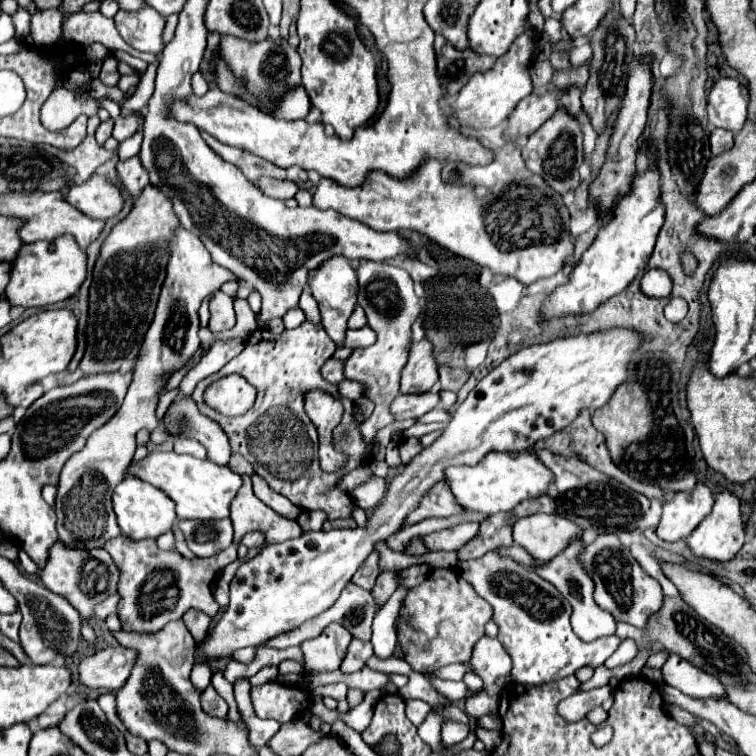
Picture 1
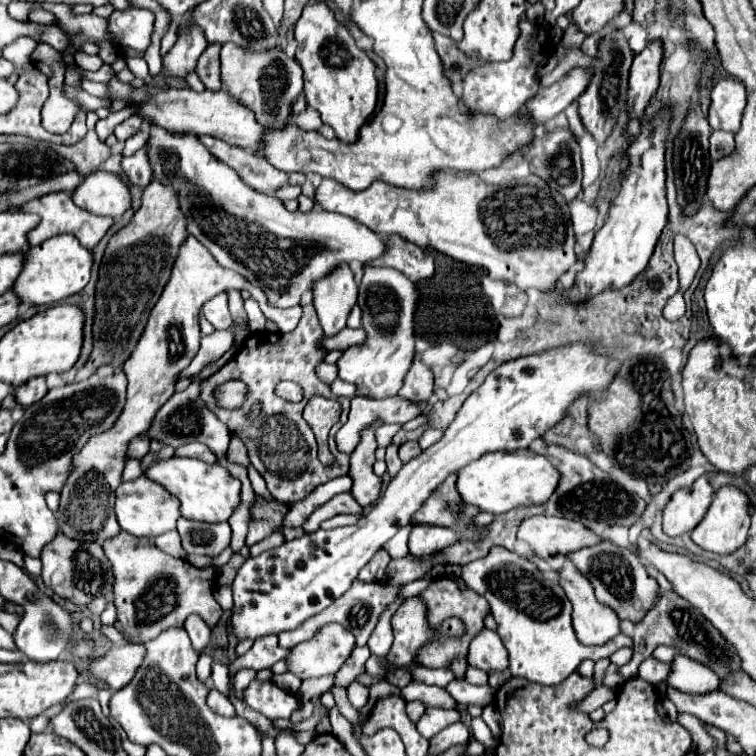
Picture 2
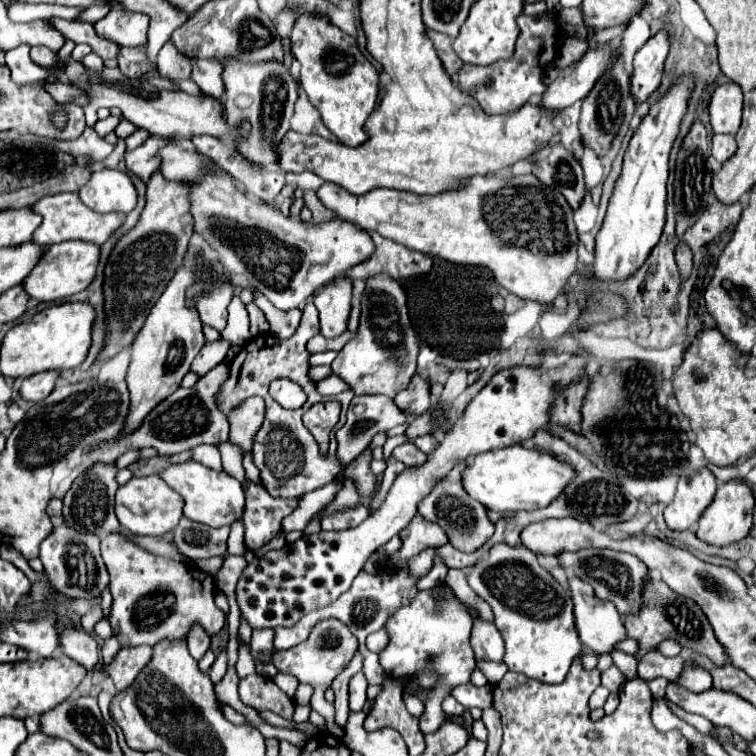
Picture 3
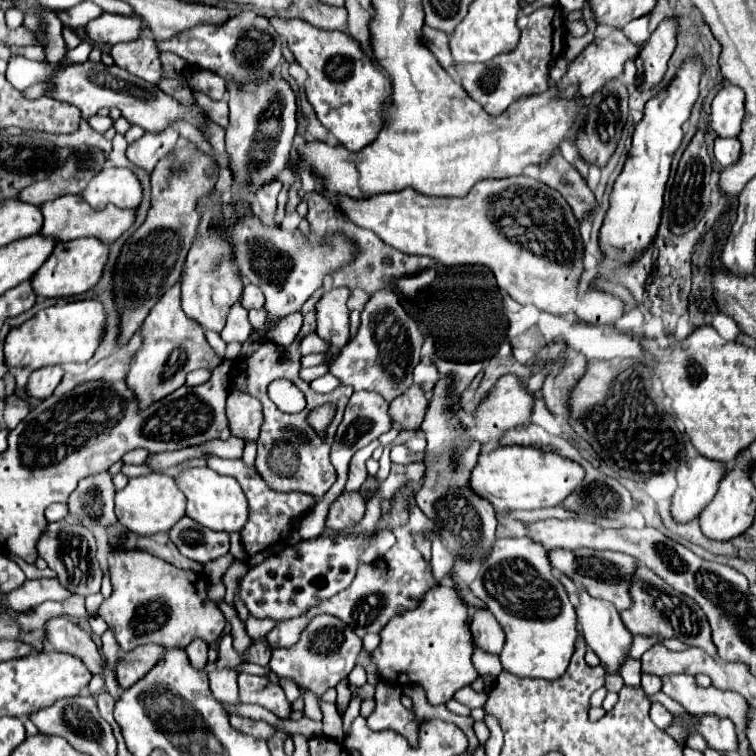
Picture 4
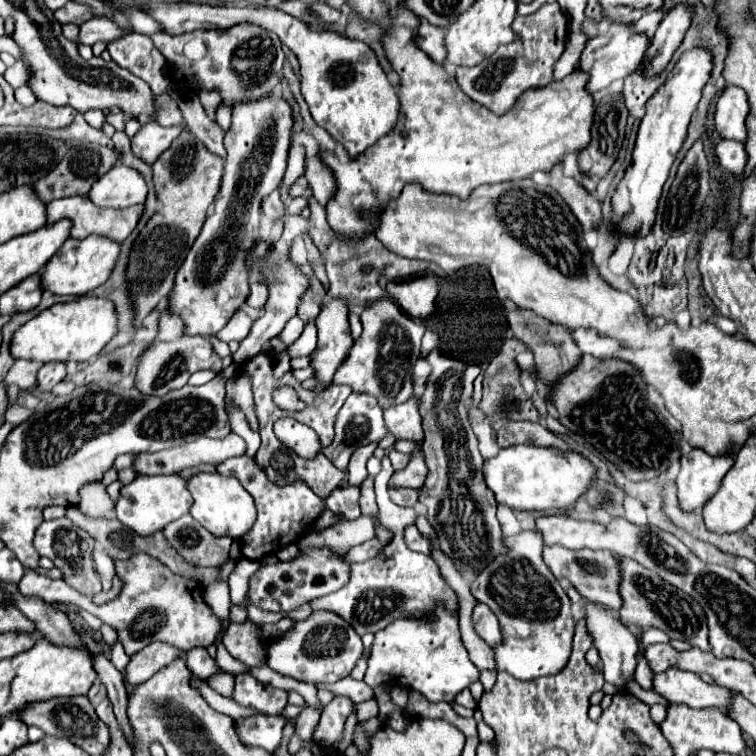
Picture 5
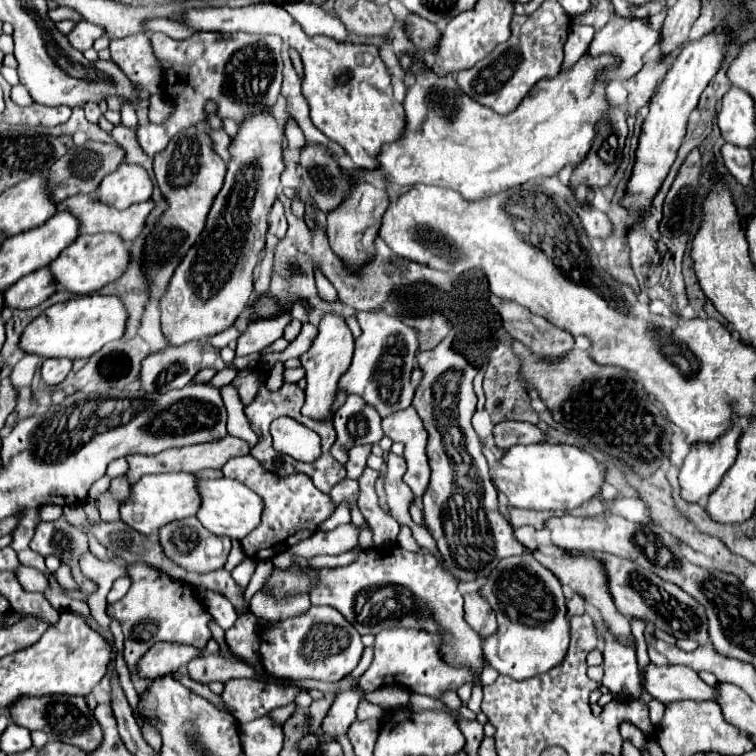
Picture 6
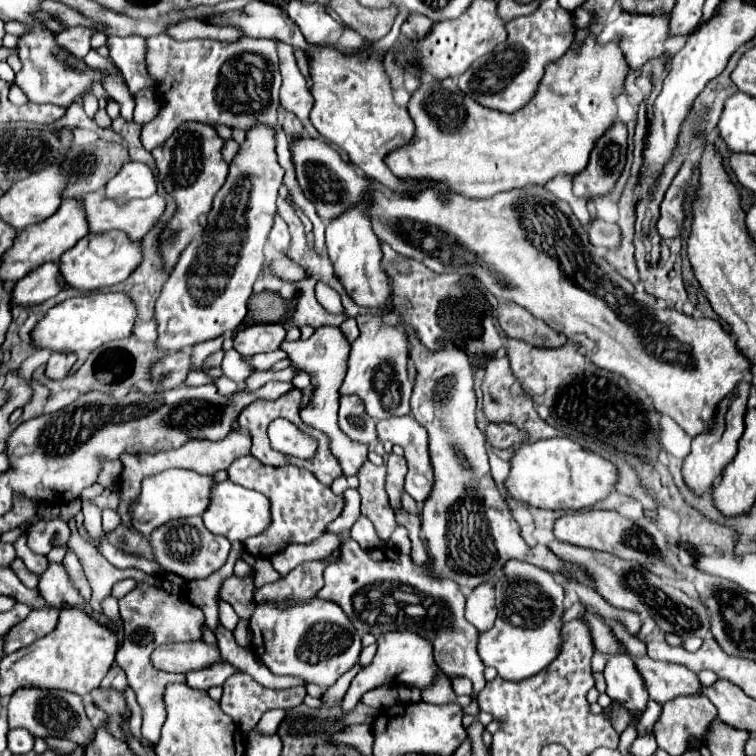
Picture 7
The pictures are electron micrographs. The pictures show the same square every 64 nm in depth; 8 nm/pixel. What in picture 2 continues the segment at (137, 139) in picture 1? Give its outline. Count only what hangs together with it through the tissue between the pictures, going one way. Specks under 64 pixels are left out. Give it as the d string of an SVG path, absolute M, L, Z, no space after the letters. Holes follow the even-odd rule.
M142 128L140 132L136 132L134 136L130 136L126 142L124 142L124 156L132 156L136 150L140 150L144 144L146 144L146 140L148 140L148 130L146 128Z

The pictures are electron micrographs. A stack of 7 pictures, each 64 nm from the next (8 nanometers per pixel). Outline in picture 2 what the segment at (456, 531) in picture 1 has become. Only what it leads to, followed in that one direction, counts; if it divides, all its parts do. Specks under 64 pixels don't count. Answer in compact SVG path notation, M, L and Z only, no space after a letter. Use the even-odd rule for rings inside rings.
M418 524L408 538L408 546L412 554L432 554L456 542L458 542L458 534L452 528L430 526L430 524Z

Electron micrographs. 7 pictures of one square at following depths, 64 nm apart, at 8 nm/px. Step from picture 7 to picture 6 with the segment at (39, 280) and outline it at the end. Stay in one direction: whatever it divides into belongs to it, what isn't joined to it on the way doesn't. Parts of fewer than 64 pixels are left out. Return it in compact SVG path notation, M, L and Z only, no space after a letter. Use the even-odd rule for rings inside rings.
M40 268L22 280L18 280L12 288L4 292L4 308L28 310L42 304L50 294L54 294L54 282L48 268Z

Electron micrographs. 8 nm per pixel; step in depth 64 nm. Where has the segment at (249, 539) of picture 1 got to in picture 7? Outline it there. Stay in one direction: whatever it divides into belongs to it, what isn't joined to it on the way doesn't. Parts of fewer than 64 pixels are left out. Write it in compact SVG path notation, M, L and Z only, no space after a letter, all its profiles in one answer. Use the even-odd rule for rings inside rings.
M248 454L242 456L240 460L234 460L234 464L230 464L226 472L232 482L244 488L258 490L270 500L270 528L244 542L246 552L252 554L254 558L270 558L282 552L292 542L304 544L316 540L326 532L326 524L332 522L342 512L344 506L342 496L336 496L330 488L322 486L314 478L314 474L310 474L304 468L296 468L296 466L272 468L272 466L264 466L260 460Z

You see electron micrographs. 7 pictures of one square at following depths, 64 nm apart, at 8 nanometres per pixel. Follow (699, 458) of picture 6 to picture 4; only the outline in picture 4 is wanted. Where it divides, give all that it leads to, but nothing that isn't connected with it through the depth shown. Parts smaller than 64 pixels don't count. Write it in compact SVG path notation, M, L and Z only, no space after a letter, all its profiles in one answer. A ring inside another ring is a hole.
M704 456L688 458L676 472L678 490L674 492L670 514L674 522L690 522L712 502L718 482L724 474L724 464L706 460Z

